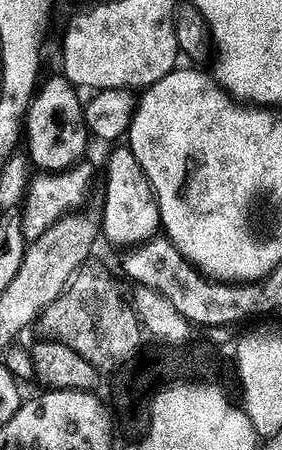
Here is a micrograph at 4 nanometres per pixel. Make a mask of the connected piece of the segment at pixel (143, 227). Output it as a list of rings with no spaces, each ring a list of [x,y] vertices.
[[[129,146],[111,147],[110,161],[106,164],[106,197],[102,200],[102,232],[114,244],[126,244],[125,246],[137,246],[146,241],[155,239],[159,231],[162,219],[158,213],[158,200],[154,197],[152,186]]]

